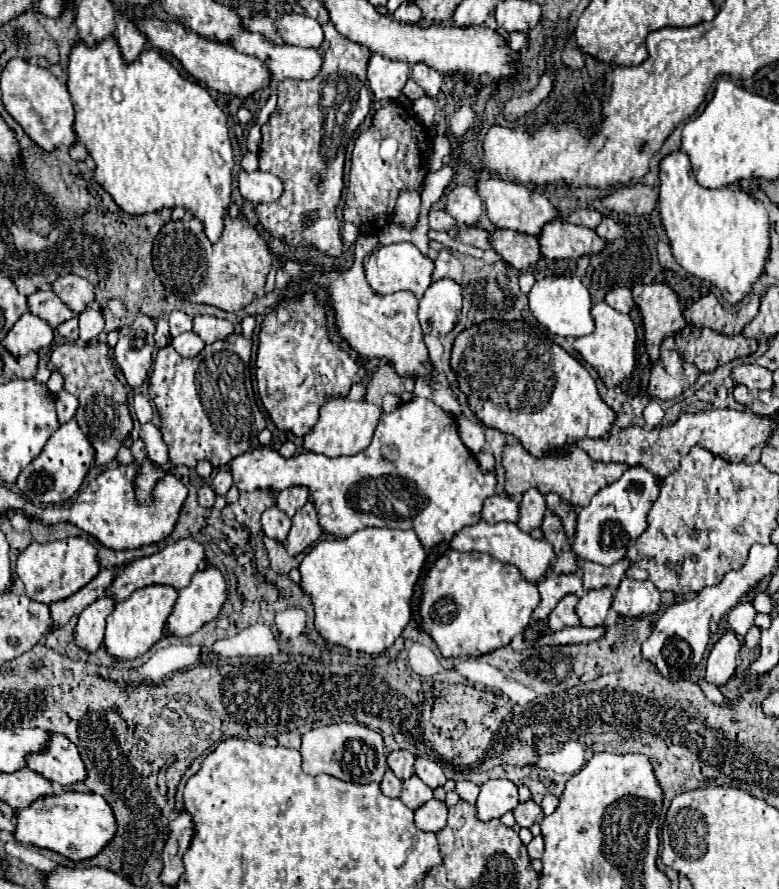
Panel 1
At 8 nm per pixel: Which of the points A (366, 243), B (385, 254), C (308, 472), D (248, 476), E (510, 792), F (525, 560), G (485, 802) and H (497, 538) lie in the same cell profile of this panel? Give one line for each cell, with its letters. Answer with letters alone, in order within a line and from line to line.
A
B
C D
E G
F H

